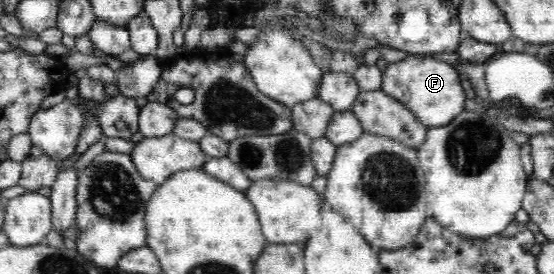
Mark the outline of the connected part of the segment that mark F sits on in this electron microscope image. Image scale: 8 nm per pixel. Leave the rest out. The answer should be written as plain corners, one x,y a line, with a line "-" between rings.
410,55
398,62
388,63
382,71
381,90
409,107
428,128
448,125
465,110
466,94
458,72
453,65
430,56

